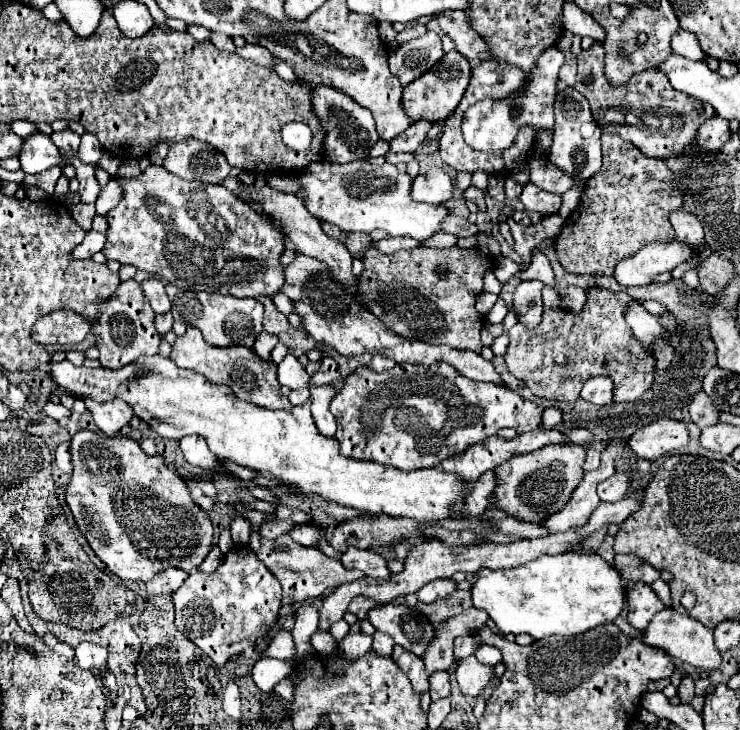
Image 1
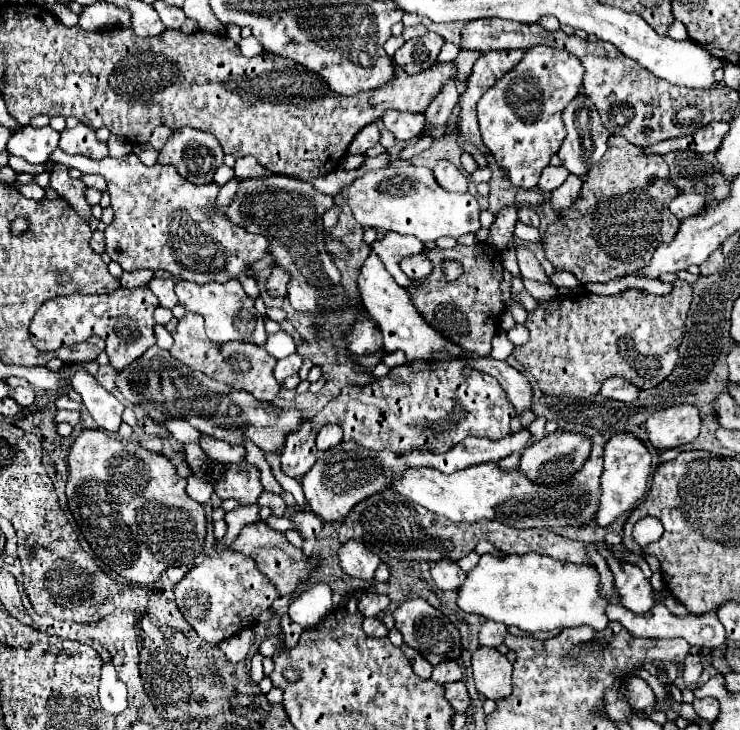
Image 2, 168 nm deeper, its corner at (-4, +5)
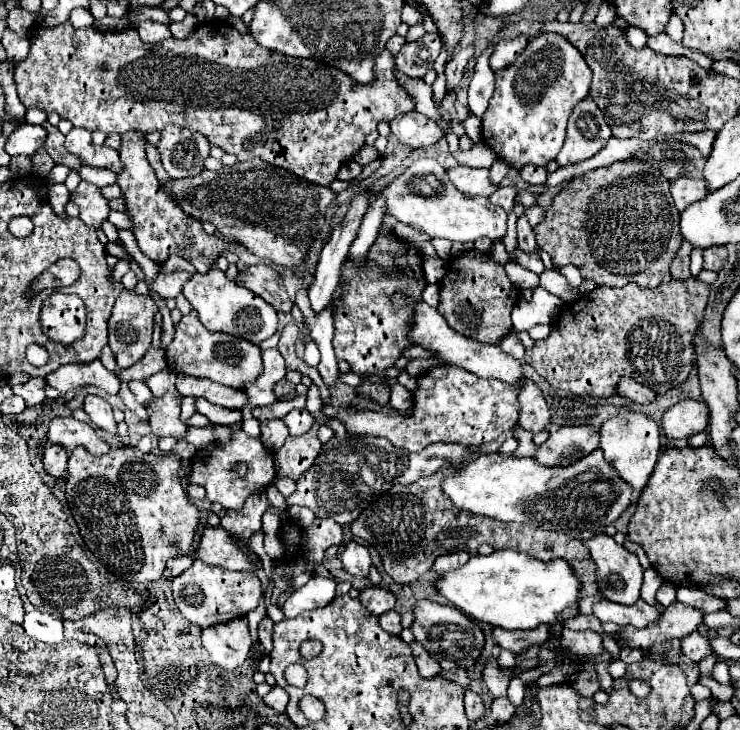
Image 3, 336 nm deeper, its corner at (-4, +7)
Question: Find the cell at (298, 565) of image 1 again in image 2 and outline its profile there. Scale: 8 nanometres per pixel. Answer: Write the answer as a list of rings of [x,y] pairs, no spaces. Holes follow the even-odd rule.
[[[255,523],[255,525],[247,525],[241,529],[239,537],[229,545],[229,549],[233,551],[239,551],[247,557],[251,557],[259,571],[275,585],[275,589],[279,591],[279,595],[289,595],[289,593],[295,593],[301,589],[301,583],[305,581],[305,577],[315,569],[317,561],[307,557],[303,559],[303,553],[301,549],[293,547],[283,533],[275,531],[275,529],[269,529],[265,523]]]

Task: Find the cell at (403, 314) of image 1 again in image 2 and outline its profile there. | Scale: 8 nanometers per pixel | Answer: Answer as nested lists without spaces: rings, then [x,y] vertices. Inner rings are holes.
[[[455,245],[453,249],[425,249],[423,251],[431,263],[435,265],[433,273],[421,281],[419,285],[427,285],[427,289],[411,287],[411,301],[421,311],[421,315],[429,321],[431,327],[441,331],[453,343],[461,345],[465,351],[487,357],[491,353],[491,339],[499,329],[499,315],[505,311],[505,303],[501,299],[501,281],[503,281],[503,265],[501,253],[495,251],[491,245]],[[455,259],[461,263],[463,273],[461,279],[447,281],[445,273],[441,271],[441,261]]]

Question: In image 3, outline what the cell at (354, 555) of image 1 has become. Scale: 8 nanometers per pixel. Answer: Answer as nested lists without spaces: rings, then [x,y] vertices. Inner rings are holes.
[[[349,541],[341,553],[341,561],[343,561],[343,569],[349,573],[349,575],[357,575],[357,577],[367,577],[369,575],[369,567],[371,567],[371,557],[369,557],[369,551],[355,543],[355,541]]]

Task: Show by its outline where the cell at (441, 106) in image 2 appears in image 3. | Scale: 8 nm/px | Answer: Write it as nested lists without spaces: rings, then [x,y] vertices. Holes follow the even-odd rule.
[[[473,45],[461,49],[445,67],[445,79],[447,79],[447,91],[455,91],[461,85],[463,79],[463,71],[467,67],[469,57],[473,55]]]

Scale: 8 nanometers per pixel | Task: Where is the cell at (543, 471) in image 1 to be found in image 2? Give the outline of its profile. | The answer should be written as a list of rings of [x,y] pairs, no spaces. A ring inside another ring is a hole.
[[[557,431],[553,435],[543,437],[539,443],[529,445],[523,449],[521,455],[521,471],[533,479],[535,483],[543,485],[555,485],[561,481],[567,481],[573,473],[577,473],[583,463],[587,461],[587,455],[591,453],[591,439],[581,433],[569,433],[569,431]]]

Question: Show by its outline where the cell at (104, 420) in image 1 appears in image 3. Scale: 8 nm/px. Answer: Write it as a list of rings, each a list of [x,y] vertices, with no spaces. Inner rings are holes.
[[[87,395],[85,403],[83,403],[83,409],[89,413],[93,425],[101,427],[107,433],[113,433],[113,435],[117,433],[117,423],[113,419],[113,409],[111,409],[111,405],[103,397]]]

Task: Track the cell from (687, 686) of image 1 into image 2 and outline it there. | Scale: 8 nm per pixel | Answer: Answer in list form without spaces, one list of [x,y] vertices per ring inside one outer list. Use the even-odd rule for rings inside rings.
[[[689,653],[683,661],[683,679],[685,683],[697,683],[699,675],[703,671],[703,665],[701,665],[701,655],[699,653]]]

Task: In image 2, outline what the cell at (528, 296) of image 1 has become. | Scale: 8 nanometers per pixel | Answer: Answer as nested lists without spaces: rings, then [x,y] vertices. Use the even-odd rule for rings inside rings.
[[[519,245],[517,249],[517,265],[521,269],[523,279],[533,279],[533,281],[549,281],[549,277],[545,275],[543,267],[539,265],[539,261],[535,259],[533,251],[529,251],[527,247]]]

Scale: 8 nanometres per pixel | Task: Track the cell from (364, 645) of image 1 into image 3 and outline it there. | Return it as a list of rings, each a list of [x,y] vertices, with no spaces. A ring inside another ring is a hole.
[[[387,611],[387,613],[383,613],[383,615],[379,615],[379,625],[381,625],[381,629],[383,631],[387,631],[387,633],[391,633],[391,635],[399,635],[401,633],[401,615],[397,613],[397,611]]]

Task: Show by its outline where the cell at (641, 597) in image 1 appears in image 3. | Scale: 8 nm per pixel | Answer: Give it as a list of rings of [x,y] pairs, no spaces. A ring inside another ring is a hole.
[[[605,533],[591,537],[585,545],[597,563],[597,581],[601,585],[599,591],[603,593],[603,597],[613,603],[633,605],[639,599],[639,589],[641,589],[641,581],[643,581],[643,567],[641,567],[637,555],[627,551],[623,545],[615,543],[615,539]]]

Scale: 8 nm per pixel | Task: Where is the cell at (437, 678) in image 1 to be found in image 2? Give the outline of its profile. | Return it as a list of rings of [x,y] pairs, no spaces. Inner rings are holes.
[[[463,681],[447,683],[447,685],[445,685],[445,697],[447,697],[447,701],[453,705],[455,713],[465,713],[465,711],[469,709],[469,705],[471,705],[471,697],[469,697]]]

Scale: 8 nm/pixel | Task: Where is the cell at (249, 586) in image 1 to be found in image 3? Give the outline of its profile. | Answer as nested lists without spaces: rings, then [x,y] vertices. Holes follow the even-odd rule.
[[[195,559],[195,563],[185,573],[173,579],[173,599],[177,609],[189,623],[205,629],[245,617],[263,599],[263,587],[255,573],[231,571]]]

